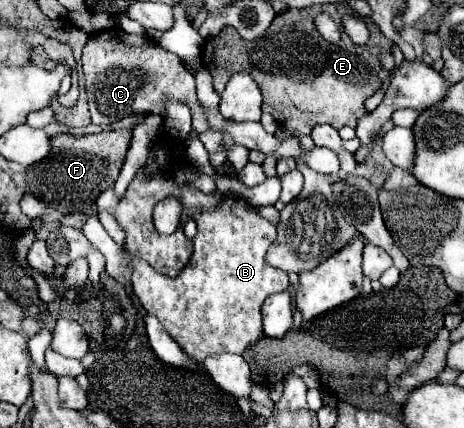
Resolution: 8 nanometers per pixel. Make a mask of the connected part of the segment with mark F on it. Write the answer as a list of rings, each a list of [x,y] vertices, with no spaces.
[[[111,130],[111,132],[99,132],[91,136],[71,136],[71,134],[57,134],[51,138],[53,150],[47,158],[43,158],[39,164],[33,164],[27,168],[27,184],[31,192],[45,202],[47,206],[71,214],[71,212],[85,212],[85,214],[97,214],[95,200],[97,196],[111,188],[117,180],[121,166],[125,162],[129,144],[131,144],[133,130]]]

